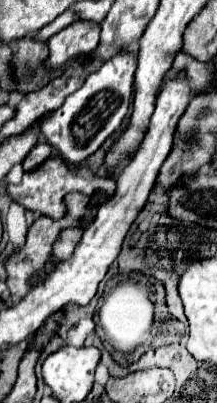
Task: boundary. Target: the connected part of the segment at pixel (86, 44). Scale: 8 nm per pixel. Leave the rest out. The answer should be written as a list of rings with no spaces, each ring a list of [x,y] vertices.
[[[77,21],[57,35],[53,35],[49,41],[49,59],[45,65],[49,69],[61,67],[67,59],[75,55],[85,55],[85,51],[95,51],[99,45],[99,25],[93,21]]]

